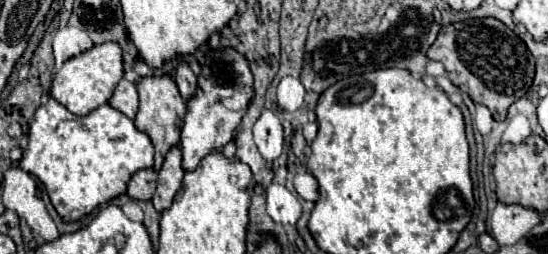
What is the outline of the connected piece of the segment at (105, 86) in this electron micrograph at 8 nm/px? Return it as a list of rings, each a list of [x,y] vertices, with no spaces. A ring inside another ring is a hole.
[[[101,43],[83,51],[77,57],[71,57],[63,63],[63,67],[55,73],[51,83],[51,97],[55,97],[61,105],[65,105],[75,115],[87,115],[99,105],[107,103],[123,77],[123,57],[119,43]]]

